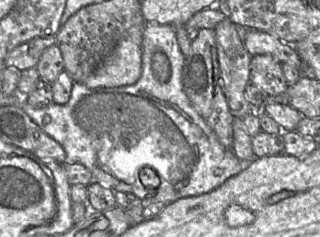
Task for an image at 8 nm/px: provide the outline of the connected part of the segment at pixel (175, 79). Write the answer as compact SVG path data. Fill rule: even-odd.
M146 21L142 41L142 71L135 84L116 88L88 88L83 83L74 82L66 104L53 102L45 108L35 108L24 98L19 98L18 103L47 135L63 147L67 161L85 166L95 181L110 187L111 175L129 185L146 189L148 197L141 199L145 205L154 202L168 205L216 189L239 174L245 165L232 150L219 142L214 131L190 103L182 84L184 58L173 26ZM156 51L165 53L170 62L171 76L165 83L159 82L152 71L152 56Z

